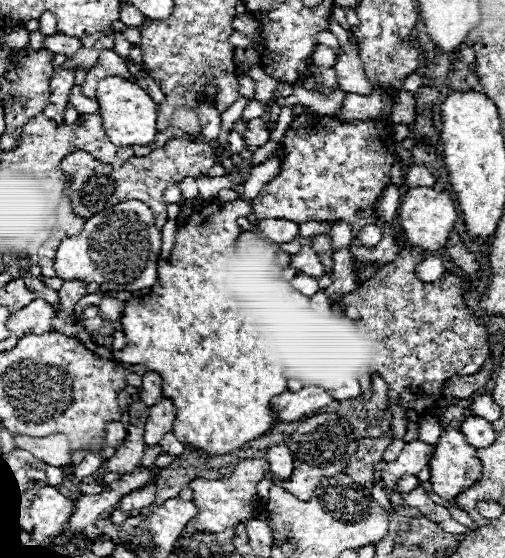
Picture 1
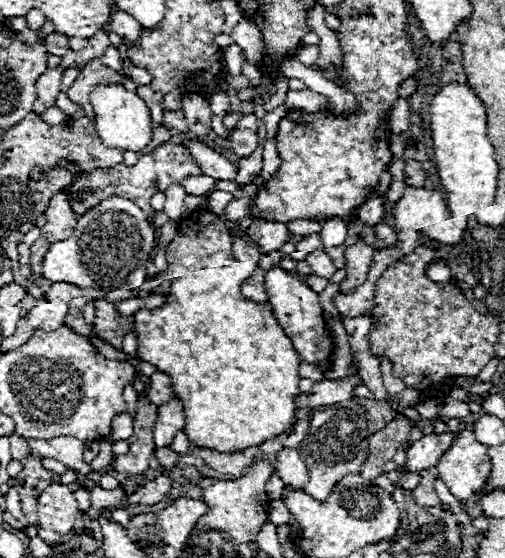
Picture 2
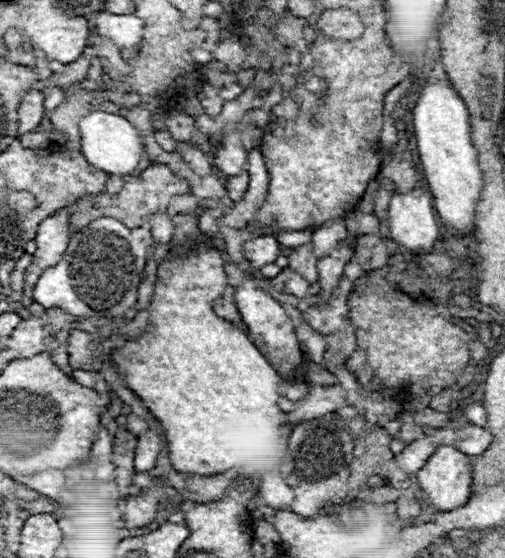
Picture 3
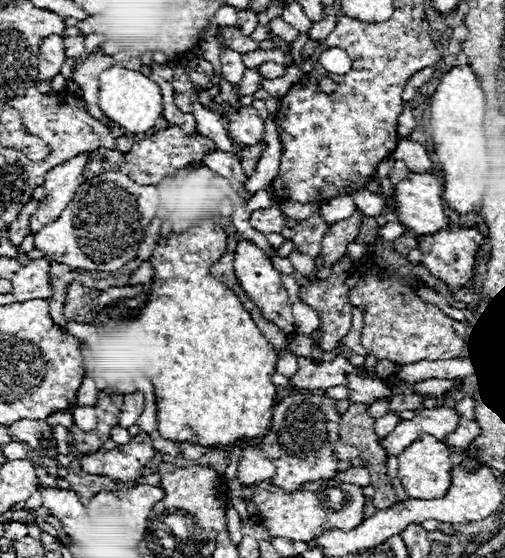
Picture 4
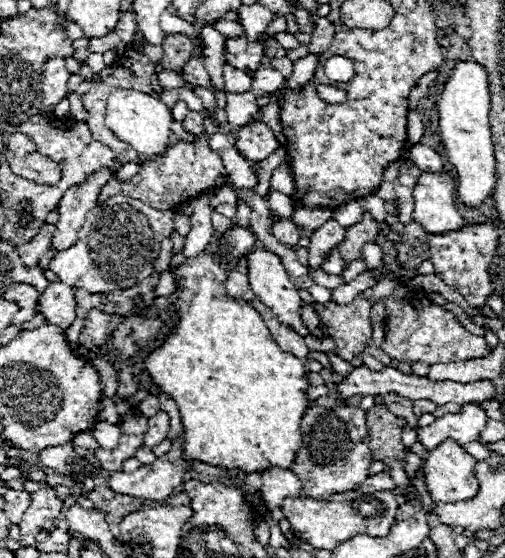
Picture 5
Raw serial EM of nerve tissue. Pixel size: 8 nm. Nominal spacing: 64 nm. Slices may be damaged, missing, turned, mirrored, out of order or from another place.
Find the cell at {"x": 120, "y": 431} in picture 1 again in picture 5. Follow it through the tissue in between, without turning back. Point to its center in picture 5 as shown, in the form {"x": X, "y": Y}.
{"x": 109, "y": 413}

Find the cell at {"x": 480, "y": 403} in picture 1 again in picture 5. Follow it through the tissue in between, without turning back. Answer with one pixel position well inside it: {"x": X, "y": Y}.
{"x": 493, "y": 409}

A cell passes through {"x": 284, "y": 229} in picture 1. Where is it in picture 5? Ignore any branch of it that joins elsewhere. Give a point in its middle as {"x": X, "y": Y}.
{"x": 286, "y": 231}

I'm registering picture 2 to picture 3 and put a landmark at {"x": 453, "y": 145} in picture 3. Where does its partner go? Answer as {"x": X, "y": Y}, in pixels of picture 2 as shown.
{"x": 468, "y": 140}

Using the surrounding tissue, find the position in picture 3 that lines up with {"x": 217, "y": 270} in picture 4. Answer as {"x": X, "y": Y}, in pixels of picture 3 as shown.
{"x": 217, "y": 304}

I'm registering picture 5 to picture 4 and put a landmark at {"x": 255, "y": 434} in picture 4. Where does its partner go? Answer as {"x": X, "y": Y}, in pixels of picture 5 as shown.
{"x": 281, "y": 447}

